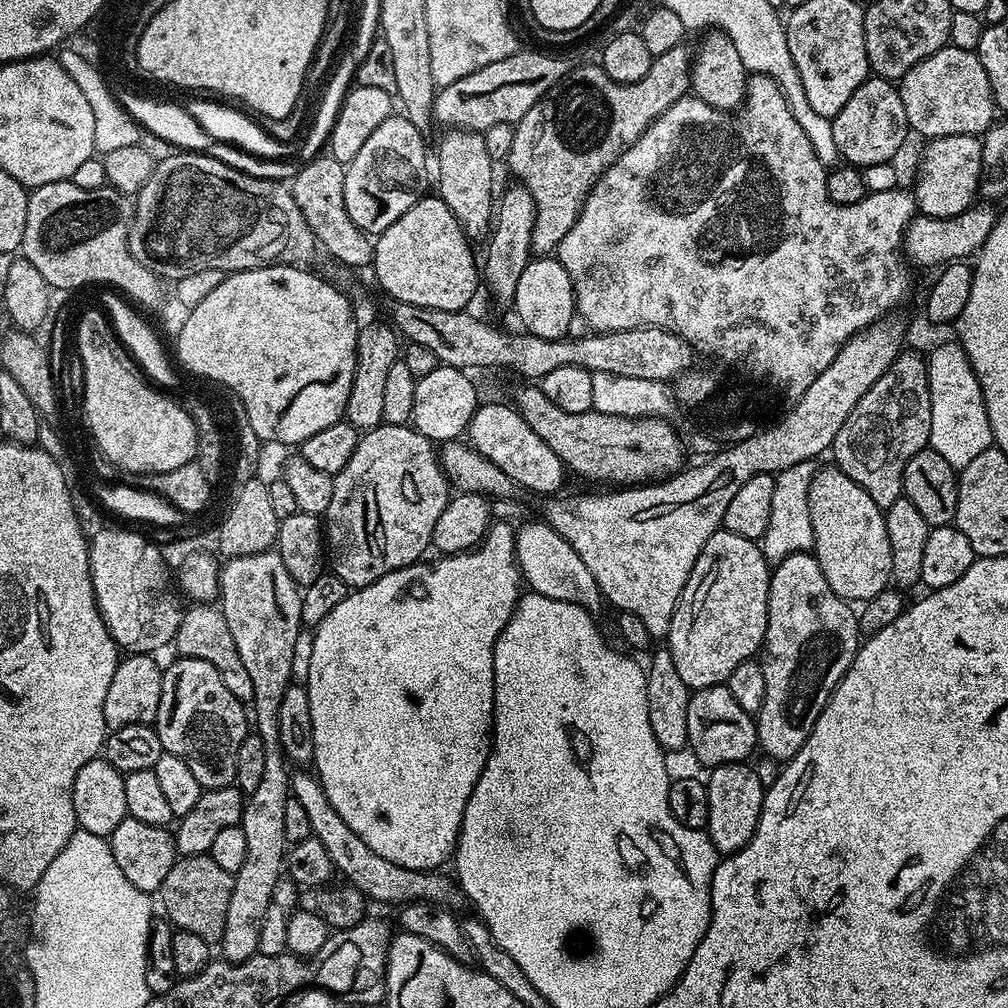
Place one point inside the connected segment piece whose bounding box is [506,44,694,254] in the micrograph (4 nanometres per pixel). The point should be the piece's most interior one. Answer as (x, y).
(562, 145)

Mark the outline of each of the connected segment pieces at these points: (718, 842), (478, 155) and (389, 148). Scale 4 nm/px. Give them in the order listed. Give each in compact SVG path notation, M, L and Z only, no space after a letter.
M751 763L718 764L706 776L710 798L710 818L706 829L717 853L731 854L745 848L756 833L760 811L764 809L765 788L758 782L758 774Z
M454 128L443 133L440 149L434 152L434 160L440 163L436 180L440 183L438 195L450 206L450 214L458 218L469 241L483 241L489 235L494 220L494 192L492 196L492 168L494 162L486 151L483 135L465 128Z
M394 114L366 138L362 150L358 150L358 155L345 167L346 214L350 214L350 222L365 234L384 232L425 195L424 179L428 176L430 152L424 149L420 136L423 136L421 129L415 128L407 116Z

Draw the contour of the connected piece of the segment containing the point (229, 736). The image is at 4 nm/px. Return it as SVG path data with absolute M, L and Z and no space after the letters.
M180 656L163 669L162 698L154 725L166 752L182 758L201 789L227 788L235 781L238 746L250 735L245 701L234 698L222 682L222 674L202 658Z

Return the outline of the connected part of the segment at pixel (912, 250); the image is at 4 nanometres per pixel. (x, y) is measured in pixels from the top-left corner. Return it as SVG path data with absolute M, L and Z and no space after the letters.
M984 202L979 206L967 208L962 214L950 218L930 218L917 215L904 231L904 247L907 259L920 268L939 269L953 262L964 262L975 257L980 248L990 238L998 217L997 209L991 203Z

